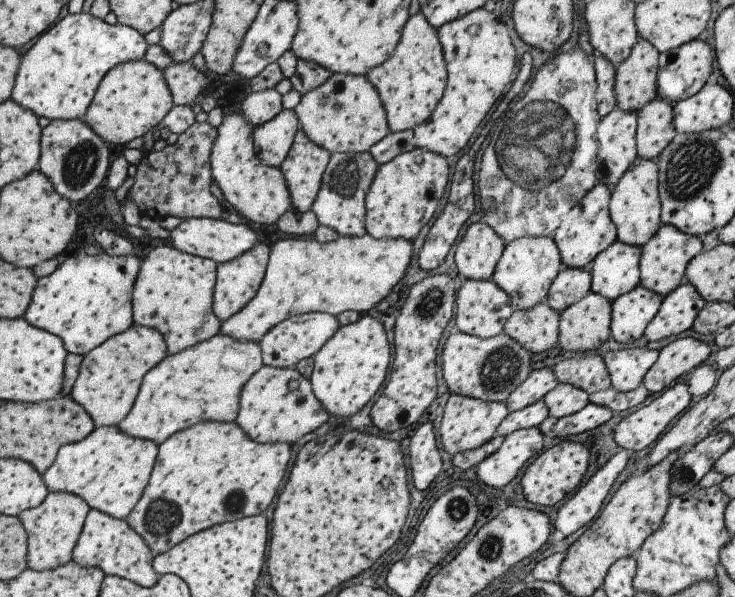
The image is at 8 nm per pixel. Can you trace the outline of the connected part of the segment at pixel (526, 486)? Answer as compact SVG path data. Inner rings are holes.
M563 441L556 446L542 452L524 472L521 486L524 490L524 496L540 506L556 506L562 502L562 498L570 496L578 484L582 482L588 466L590 466L589 448L581 443Z

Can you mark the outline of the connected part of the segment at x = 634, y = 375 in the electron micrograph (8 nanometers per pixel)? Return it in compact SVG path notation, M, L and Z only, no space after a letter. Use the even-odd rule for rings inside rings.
M648 347L632 348L632 350L610 350L603 356L610 373L611 386L620 392L633 391L643 384L646 373L658 358L659 350Z

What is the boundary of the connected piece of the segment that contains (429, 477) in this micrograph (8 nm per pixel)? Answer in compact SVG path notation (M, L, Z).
M432 423L422 424L410 441L410 468L414 470L414 484L424 492L442 470L442 456L436 446Z

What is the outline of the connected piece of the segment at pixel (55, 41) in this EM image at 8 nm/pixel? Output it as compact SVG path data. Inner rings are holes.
M88 12L68 14L35 42L21 57L11 99L50 121L82 119L106 72L118 64L144 59L149 46L134 28L107 24Z

